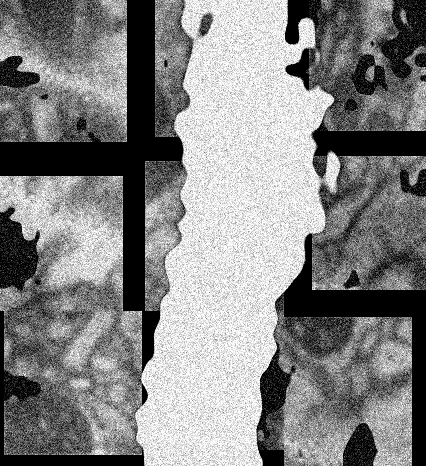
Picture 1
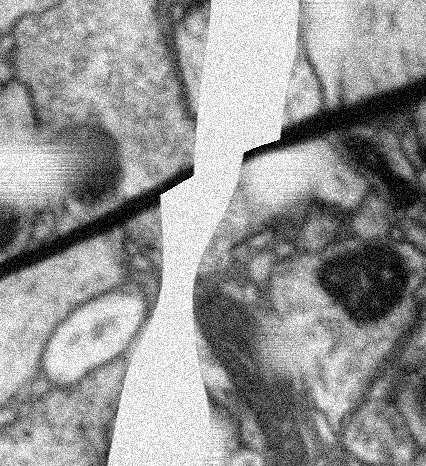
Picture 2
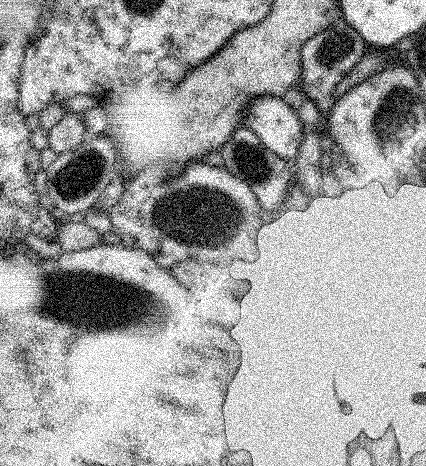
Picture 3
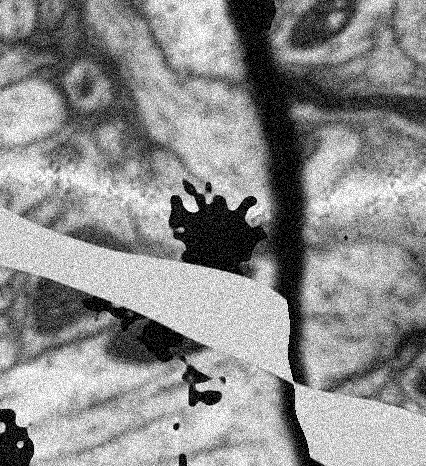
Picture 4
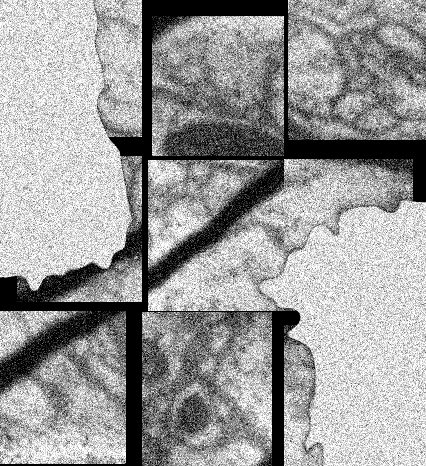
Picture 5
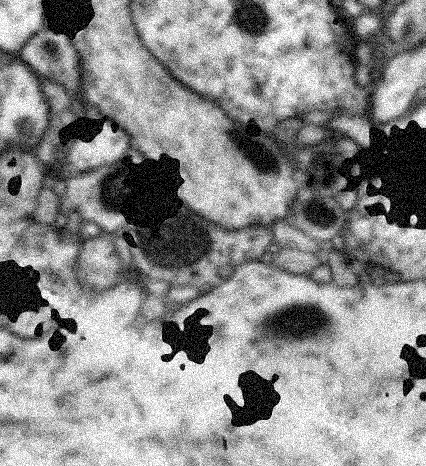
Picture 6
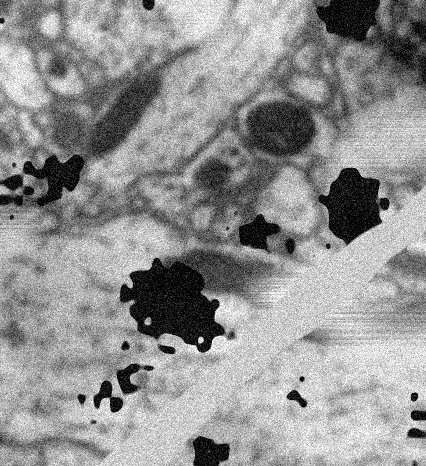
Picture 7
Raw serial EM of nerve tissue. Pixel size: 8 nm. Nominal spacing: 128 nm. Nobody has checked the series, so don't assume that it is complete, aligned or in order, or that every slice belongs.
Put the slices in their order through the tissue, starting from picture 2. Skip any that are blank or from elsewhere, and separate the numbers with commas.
2, 1, 4, 5, 7, 6, 3

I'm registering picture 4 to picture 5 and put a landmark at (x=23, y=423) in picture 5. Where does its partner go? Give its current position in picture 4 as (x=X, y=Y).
(x=59, y=134)

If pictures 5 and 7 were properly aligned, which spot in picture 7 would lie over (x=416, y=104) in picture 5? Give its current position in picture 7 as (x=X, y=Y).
(x=425, y=273)

